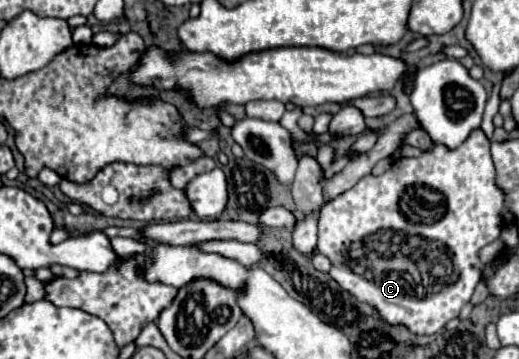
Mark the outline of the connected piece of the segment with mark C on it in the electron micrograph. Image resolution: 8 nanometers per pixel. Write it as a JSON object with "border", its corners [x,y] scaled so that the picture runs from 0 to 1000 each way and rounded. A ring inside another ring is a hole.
{"border":[[[919,357],[919,362],[911,362],[911,373],[904,373],[904,384],[881,418],[865,418],[861,407],[834,407],[830,423],[815,423],[803,440],[769,440],[753,457],[753,468],[746,479],[738,479],[730,490],[707,485],[676,529],[626,563],[615,585],[615,702],[638,724],[634,769],[661,808],[680,819],[692,841],[711,841],[711,852],[719,852],[726,864],[726,875],[734,875],[738,897],[750,897],[753,908],[773,903],[792,930],[803,930],[803,936],[830,936],[830,930],[846,925],[865,891],[881,886],[888,858],[908,836],[908,819],[923,786],[923,752],[931,741],[919,713],[923,691],[958,669],[958,657],[965,646],[961,624],[965,624],[965,596],[969,596],[969,535],[954,513],[954,462],[950,462],[946,429],[942,429],[942,401],[946,396],[934,379],[934,368],[927,357]],[[800,752],[803,752],[803,797],[796,797],[796,786],[792,786],[792,769],[800,763]],[[819,763],[830,769],[830,802],[827,802],[827,791],[823,791],[823,802],[811,791]]]}

